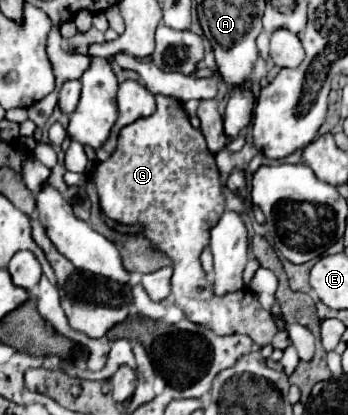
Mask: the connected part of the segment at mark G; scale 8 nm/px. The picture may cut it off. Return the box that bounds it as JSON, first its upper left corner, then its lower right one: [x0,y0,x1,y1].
[93,96,277,346]

